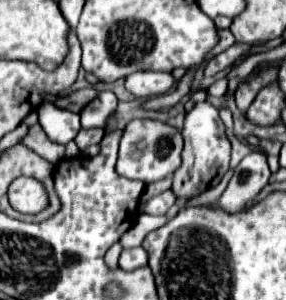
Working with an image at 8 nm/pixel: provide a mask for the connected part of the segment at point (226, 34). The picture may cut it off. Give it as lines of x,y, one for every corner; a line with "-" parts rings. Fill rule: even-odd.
217,30
217,34
219,34
219,42
209,50
209,56
205,58
205,62
209,62
211,58
215,58
217,54
221,54
223,50
227,50
235,42
235,38
233,38
233,34
229,30

